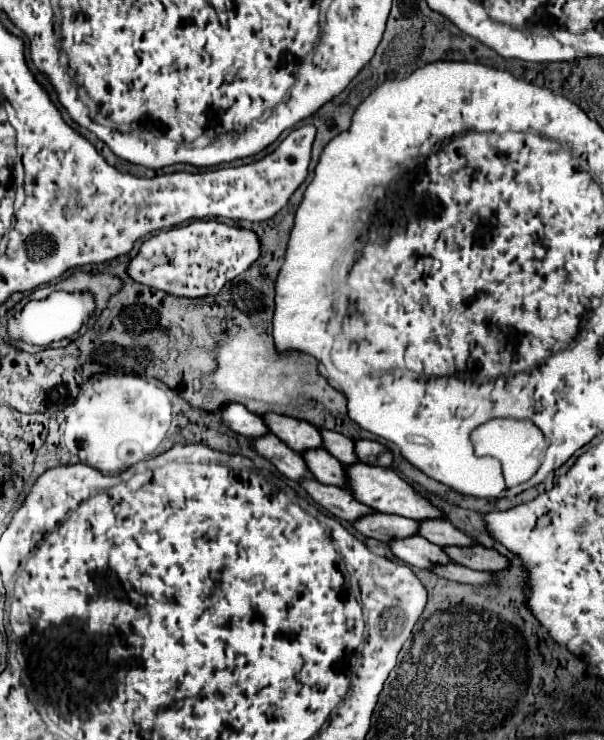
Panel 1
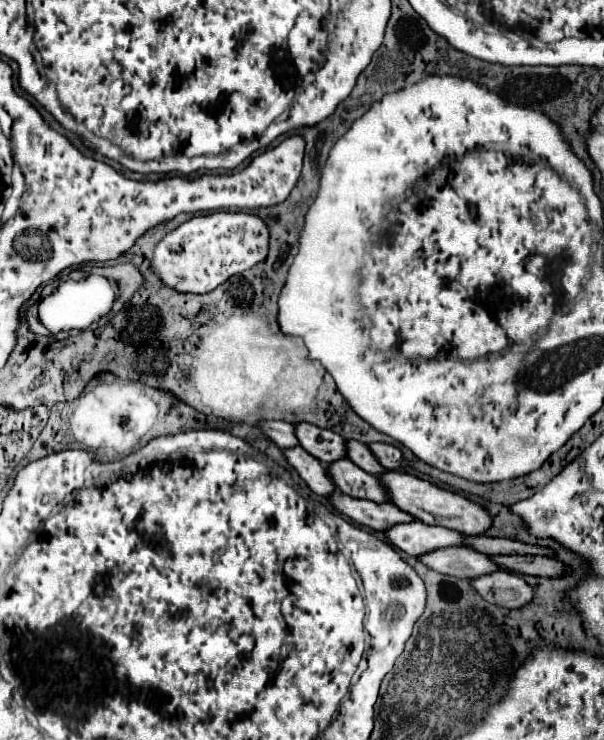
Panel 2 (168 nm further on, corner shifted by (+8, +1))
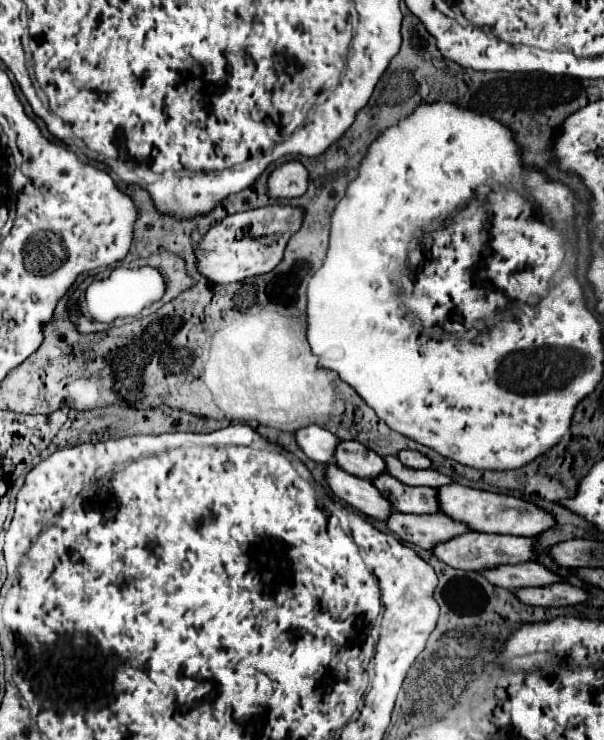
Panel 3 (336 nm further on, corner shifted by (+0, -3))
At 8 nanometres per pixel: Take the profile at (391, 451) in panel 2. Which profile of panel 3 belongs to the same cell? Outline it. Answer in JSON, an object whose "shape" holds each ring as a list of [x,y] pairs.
{"shape":[[[400,451],[398,453],[398,459],[406,465],[406,467],[410,467],[410,469],[428,469],[432,463],[430,463],[430,459],[428,457],[424,457],[422,453],[418,453],[418,451]]]}

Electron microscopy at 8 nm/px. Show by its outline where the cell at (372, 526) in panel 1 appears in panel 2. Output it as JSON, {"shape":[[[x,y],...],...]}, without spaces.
{"shape":[[[422,521],[406,523],[406,525],[394,525],[386,531],[390,543],[398,549],[402,549],[408,555],[422,557],[430,551],[436,549],[446,549],[446,547],[462,547],[466,545],[468,535],[446,529],[446,527],[436,527],[436,525],[426,525]]]}

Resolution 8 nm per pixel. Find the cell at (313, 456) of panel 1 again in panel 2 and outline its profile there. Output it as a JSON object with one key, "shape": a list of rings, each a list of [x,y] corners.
{"shape":[[[340,459],[328,465],[328,471],[338,487],[340,493],[356,497],[356,499],[368,499],[374,503],[388,503],[390,495],[386,493],[386,487],[376,475],[370,475],[362,471],[358,465],[354,465],[350,459]]]}

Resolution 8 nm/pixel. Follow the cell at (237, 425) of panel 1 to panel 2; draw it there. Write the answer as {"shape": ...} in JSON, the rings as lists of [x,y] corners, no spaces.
{"shape":[[[264,421],[260,423],[262,431],[280,447],[280,449],[290,449],[300,445],[296,437],[296,425],[286,423],[286,421]]]}

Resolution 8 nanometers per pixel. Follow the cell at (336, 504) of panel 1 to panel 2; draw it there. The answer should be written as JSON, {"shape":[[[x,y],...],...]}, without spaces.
{"shape":[[[334,493],[330,497],[330,501],[340,513],[348,515],[358,525],[370,527],[374,531],[386,531],[394,525],[416,521],[412,515],[406,515],[398,507],[392,507],[392,503],[372,503],[368,499],[366,501],[364,499],[352,499],[344,493]]]}

